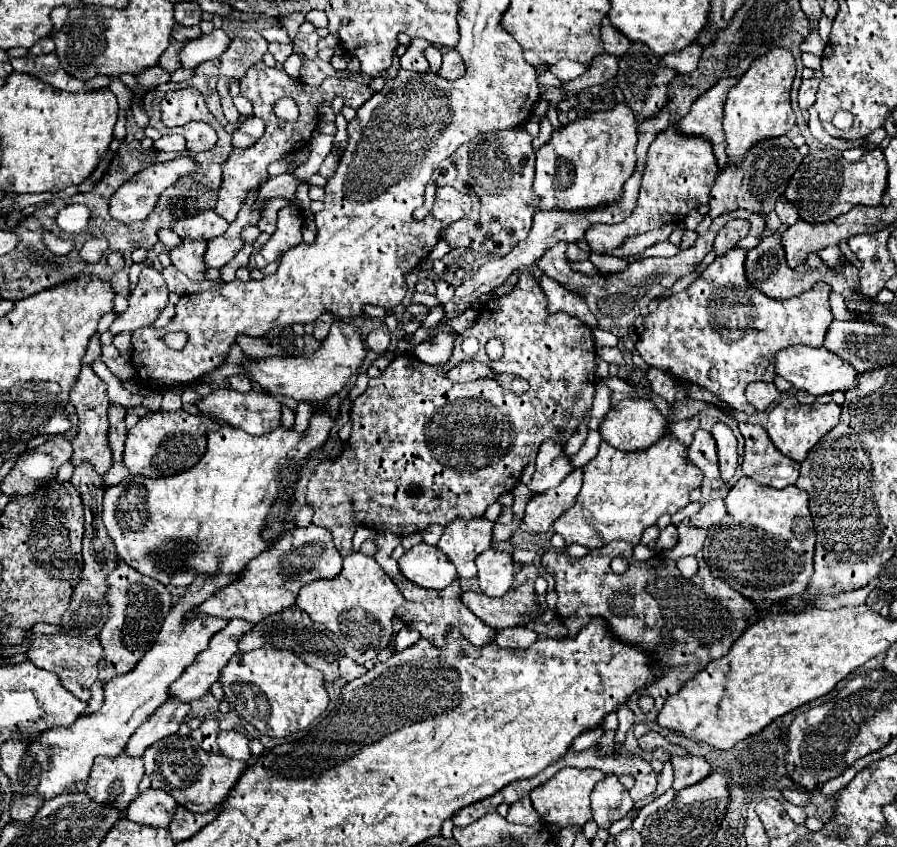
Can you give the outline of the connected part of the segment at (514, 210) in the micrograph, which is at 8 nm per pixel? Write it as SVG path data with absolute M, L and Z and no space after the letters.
M523 127L491 131L491 135L477 135L463 143L453 155L441 161L433 173L433 181L469 193L473 203L473 209L443 233L443 239L451 247L465 247L503 257L515 243L527 239L535 215L535 207L529 205L529 201L535 199L531 191L535 177L535 151L531 141L533 137Z

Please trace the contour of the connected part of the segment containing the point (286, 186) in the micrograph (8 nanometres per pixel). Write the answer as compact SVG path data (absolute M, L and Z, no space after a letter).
M285 173L279 177L269 179L261 189L259 189L259 199L271 199L271 197L287 197L293 199L295 195L295 187L301 181L293 175L293 173Z

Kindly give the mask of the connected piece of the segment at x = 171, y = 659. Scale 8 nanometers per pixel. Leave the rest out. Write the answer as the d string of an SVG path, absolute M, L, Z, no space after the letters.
M239 575L197 577L185 589L183 597L167 613L151 651L145 653L145 657L137 663L137 667L131 673L111 679L103 687L105 689L103 707L89 717L79 717L71 727L53 727L39 735L39 739L29 749L37 755L37 761L43 769L37 787L41 797L53 799L61 793L67 793L71 783L85 783L89 779L89 771L97 755L113 757L123 753L129 735L135 733L135 729L167 699L167 687L175 679L179 679L179 675L183 675L183 671L195 661L195 657L201 651L209 647L211 637L229 623L227 619L215 619L207 615L195 615L195 619L191 619L191 609L201 605L205 599L209 599L209 595L235 583L237 577Z

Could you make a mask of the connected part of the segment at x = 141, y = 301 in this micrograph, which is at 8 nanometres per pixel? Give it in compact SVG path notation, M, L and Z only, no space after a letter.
M143 267L137 287L129 295L127 311L119 313L111 323L113 335L123 331L135 331L151 325L167 305L167 283L153 267Z

